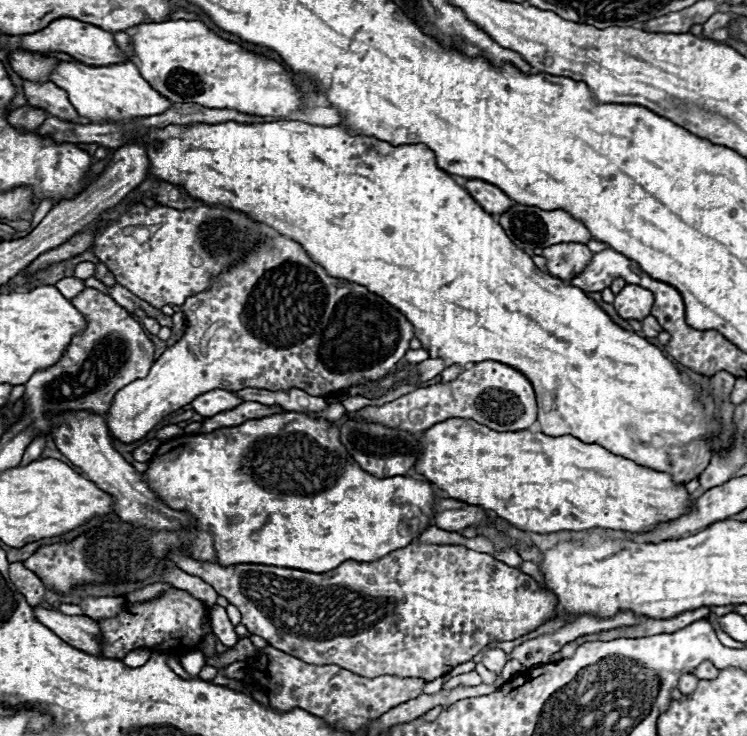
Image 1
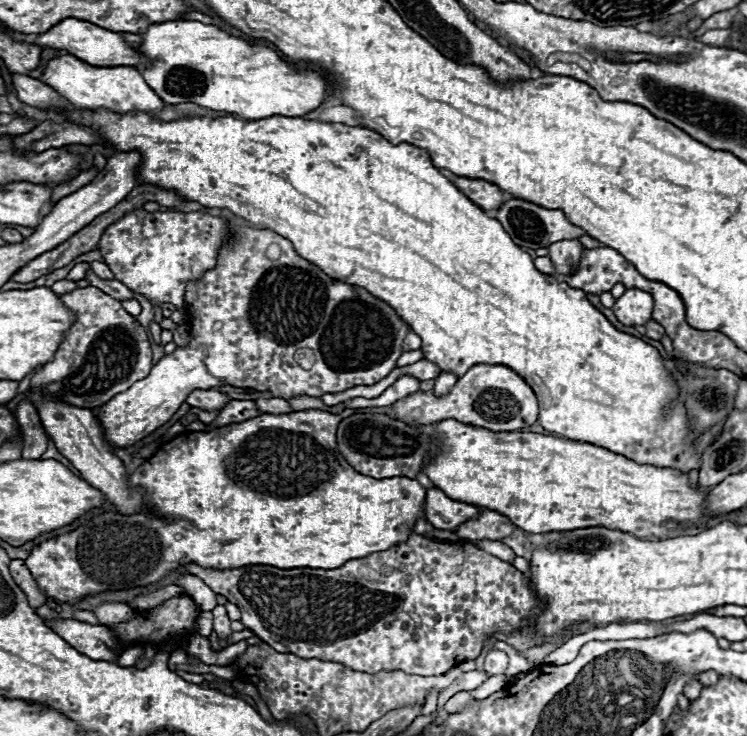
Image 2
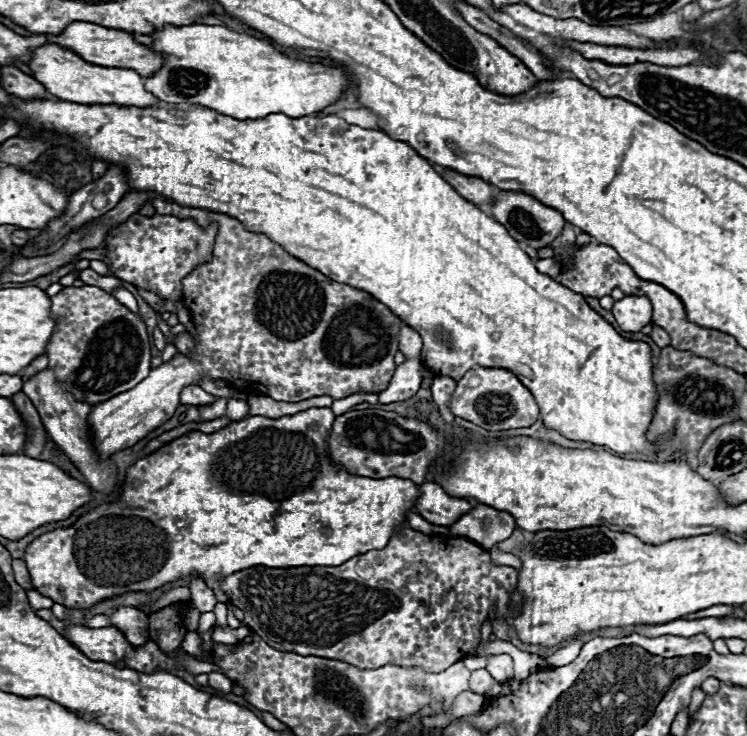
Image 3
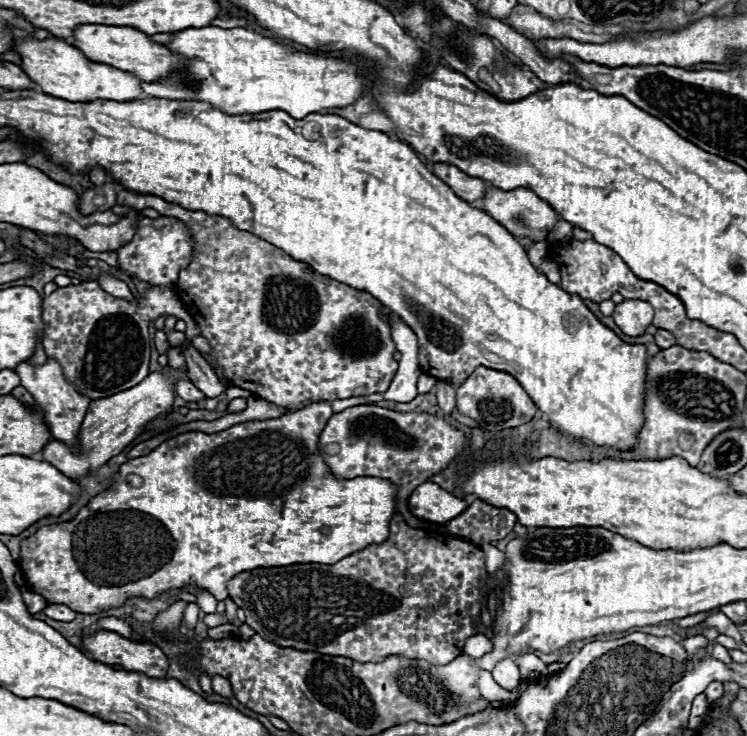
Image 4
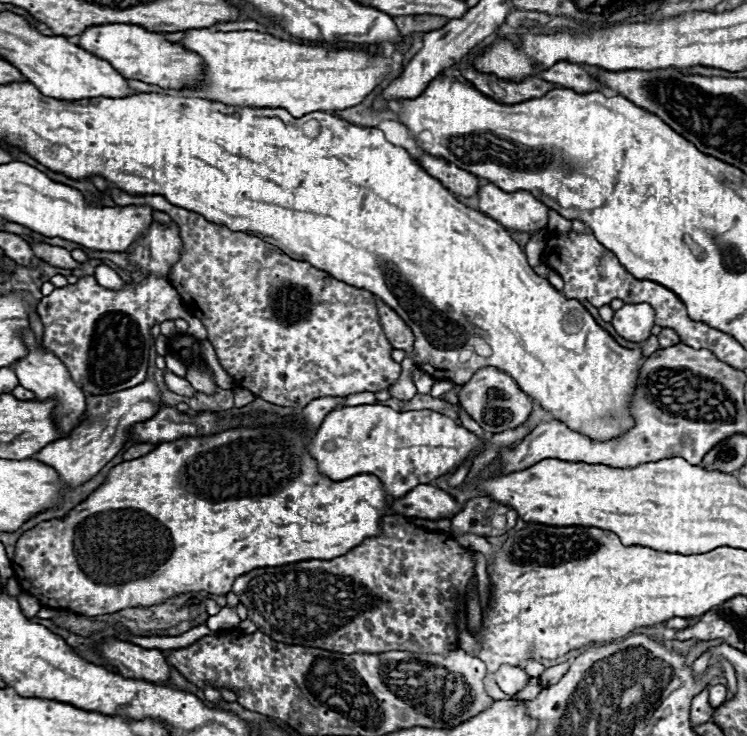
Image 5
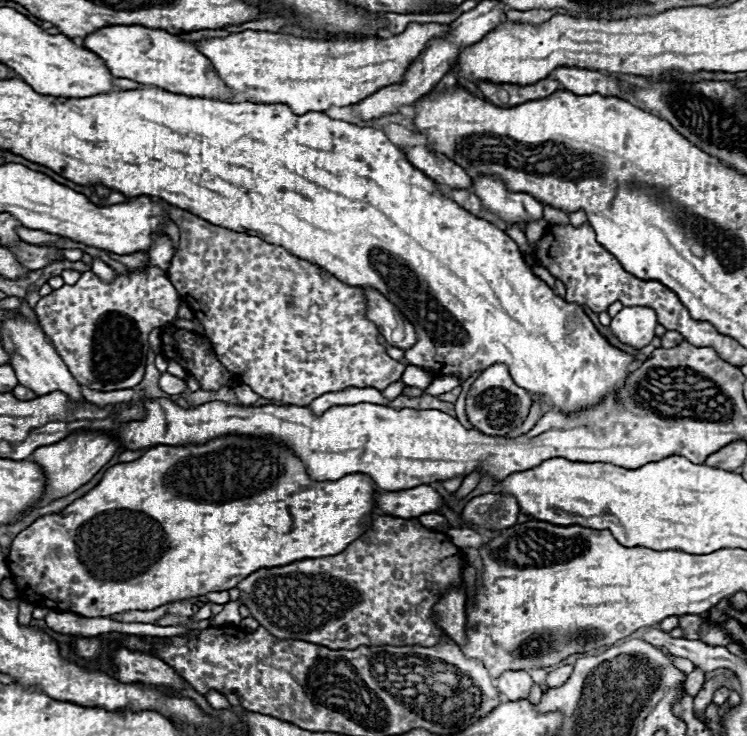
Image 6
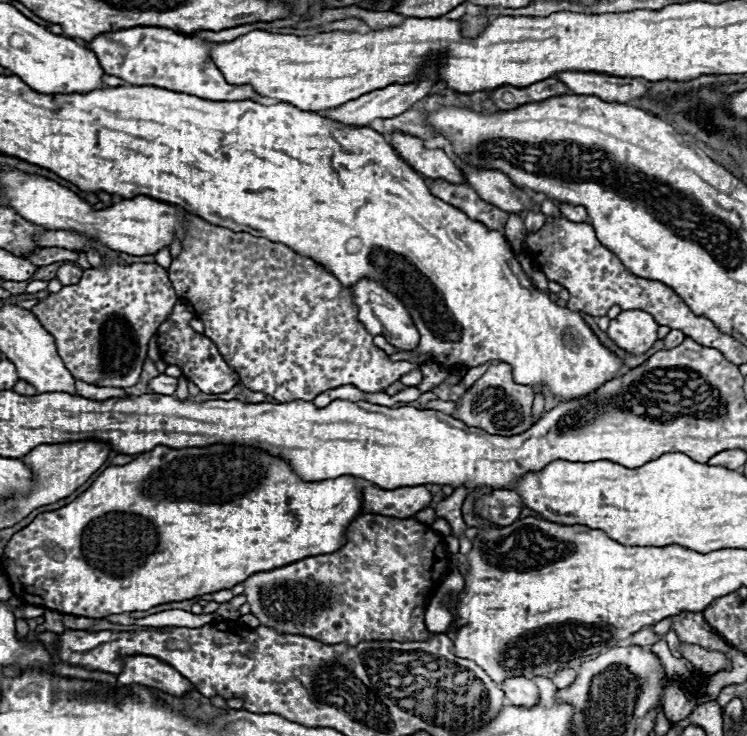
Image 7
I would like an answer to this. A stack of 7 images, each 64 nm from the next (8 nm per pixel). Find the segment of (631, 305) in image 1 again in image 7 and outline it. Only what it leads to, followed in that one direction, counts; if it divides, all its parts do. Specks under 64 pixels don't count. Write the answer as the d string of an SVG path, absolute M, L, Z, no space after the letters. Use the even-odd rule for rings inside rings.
M624 310L610 322L608 338L622 350L640 356L646 354L658 340L658 324L644 310Z

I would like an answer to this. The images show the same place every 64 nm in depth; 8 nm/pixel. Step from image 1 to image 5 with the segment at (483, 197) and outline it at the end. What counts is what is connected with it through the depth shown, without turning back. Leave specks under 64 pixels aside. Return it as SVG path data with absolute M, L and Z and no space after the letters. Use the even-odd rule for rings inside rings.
M422 152L422 156L418 156L416 160L430 176L438 178L442 182L442 186L446 186L450 192L454 192L458 196L476 196L480 180L476 176L472 176L470 172L446 162L444 158L434 158L426 152Z

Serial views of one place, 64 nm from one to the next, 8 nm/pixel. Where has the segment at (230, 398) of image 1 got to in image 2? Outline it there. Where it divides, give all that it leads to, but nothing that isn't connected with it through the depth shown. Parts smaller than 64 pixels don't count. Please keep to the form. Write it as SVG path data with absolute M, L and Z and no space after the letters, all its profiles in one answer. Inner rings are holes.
M192 390L186 396L186 402L194 408L202 408L202 410L218 410L222 406L226 406L230 400L222 394L222 392L214 392L214 390Z

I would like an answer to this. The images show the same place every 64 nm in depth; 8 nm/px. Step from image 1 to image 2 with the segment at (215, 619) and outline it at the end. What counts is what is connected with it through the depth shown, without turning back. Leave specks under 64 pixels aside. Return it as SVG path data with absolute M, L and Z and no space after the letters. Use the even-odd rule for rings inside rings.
M216 606L214 610L212 610L212 614L214 614L214 632L220 636L220 638L226 638L232 630L230 630L230 618L228 618L228 614L226 614L226 608L224 606Z

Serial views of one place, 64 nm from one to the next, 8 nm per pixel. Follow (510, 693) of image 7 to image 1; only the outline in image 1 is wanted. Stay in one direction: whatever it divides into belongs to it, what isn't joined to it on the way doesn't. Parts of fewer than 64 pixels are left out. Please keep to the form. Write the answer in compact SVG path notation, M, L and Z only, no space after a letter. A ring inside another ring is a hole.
M500 648L486 650L486 652L484 652L484 658L482 658L484 666L486 666L490 672L494 672L494 674L500 674L500 672L502 672L506 660L508 660L508 656L506 656L506 652L500 650Z

